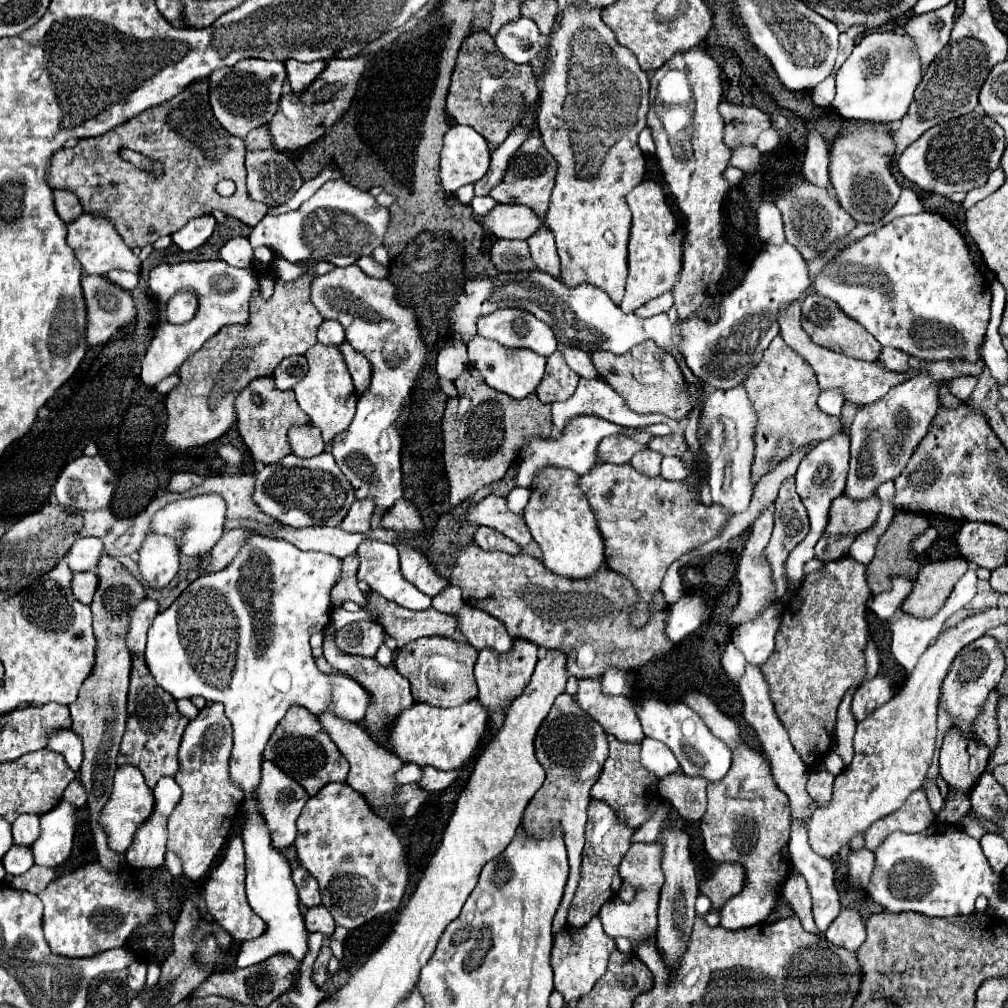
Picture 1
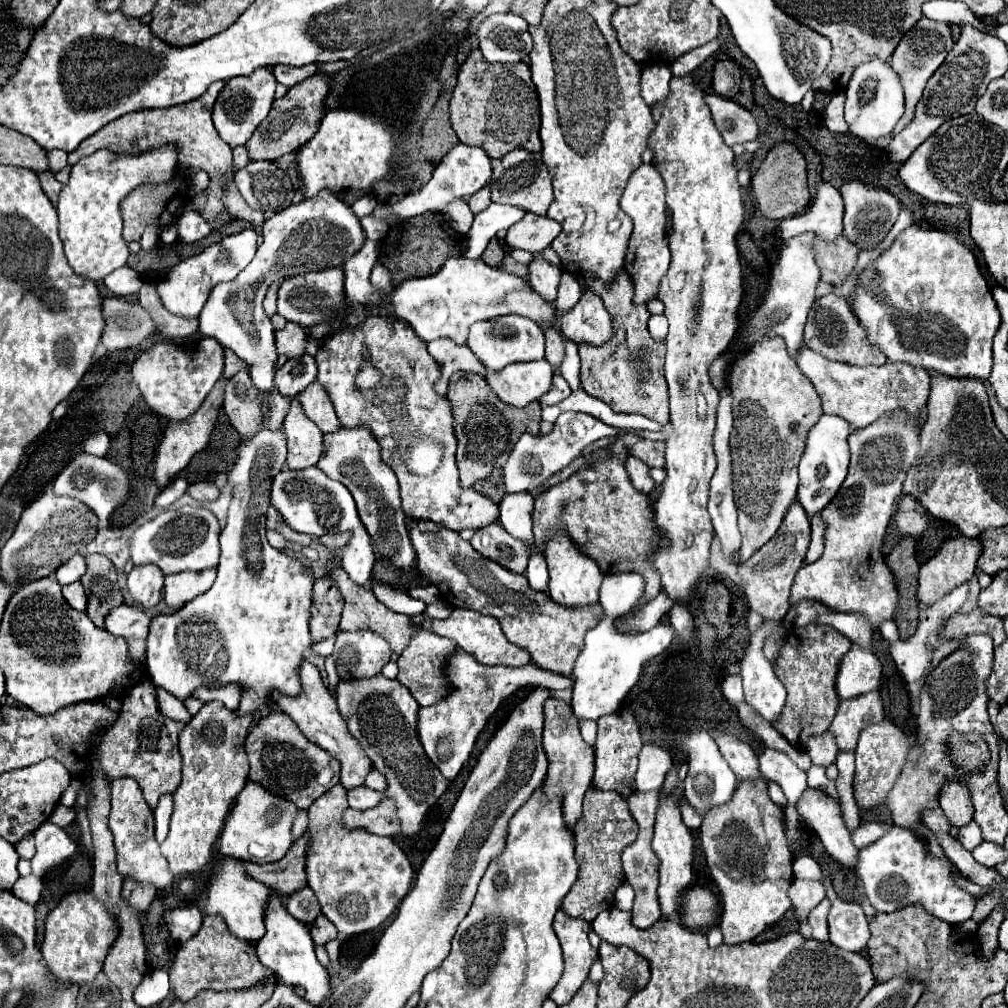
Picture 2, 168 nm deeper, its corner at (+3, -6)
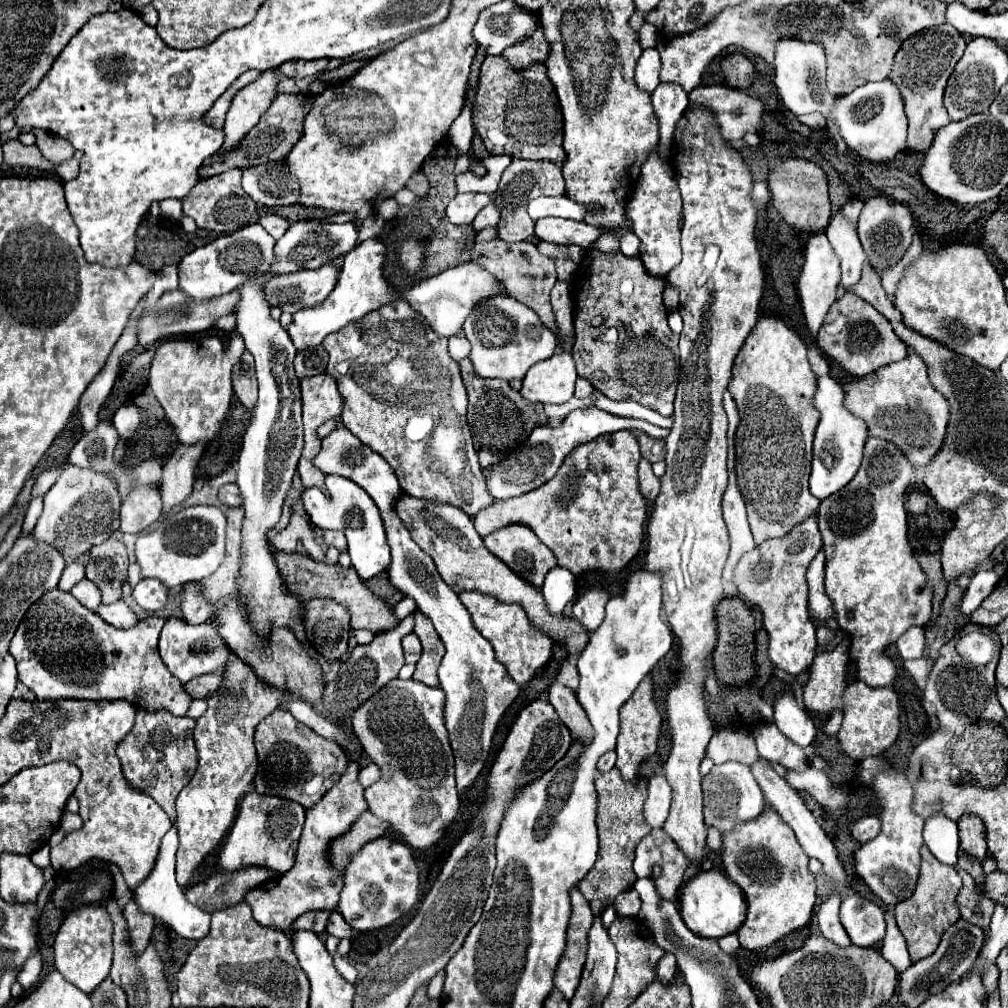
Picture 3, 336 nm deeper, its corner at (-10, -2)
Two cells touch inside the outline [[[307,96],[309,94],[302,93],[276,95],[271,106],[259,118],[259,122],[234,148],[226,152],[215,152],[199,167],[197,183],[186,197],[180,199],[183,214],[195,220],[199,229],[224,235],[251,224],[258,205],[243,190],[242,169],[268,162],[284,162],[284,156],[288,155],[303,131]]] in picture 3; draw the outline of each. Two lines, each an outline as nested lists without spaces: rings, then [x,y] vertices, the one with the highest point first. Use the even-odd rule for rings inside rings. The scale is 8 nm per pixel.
[[[278,94],[272,99],[271,106],[263,112],[259,122],[244,135],[234,148],[226,152],[215,152],[207,162],[203,163],[198,169],[198,180],[214,177],[223,174],[224,171],[231,169],[247,169],[268,162],[284,162],[284,156],[288,155],[289,150],[295,145],[296,140],[300,139],[303,131],[303,119],[305,112],[305,101],[309,94]]]
[[[231,169],[214,177],[198,180],[188,195],[180,199],[183,214],[195,220],[201,230],[216,232],[219,235],[231,234],[247,224],[255,215],[257,204],[246,195],[242,186],[242,169]]]

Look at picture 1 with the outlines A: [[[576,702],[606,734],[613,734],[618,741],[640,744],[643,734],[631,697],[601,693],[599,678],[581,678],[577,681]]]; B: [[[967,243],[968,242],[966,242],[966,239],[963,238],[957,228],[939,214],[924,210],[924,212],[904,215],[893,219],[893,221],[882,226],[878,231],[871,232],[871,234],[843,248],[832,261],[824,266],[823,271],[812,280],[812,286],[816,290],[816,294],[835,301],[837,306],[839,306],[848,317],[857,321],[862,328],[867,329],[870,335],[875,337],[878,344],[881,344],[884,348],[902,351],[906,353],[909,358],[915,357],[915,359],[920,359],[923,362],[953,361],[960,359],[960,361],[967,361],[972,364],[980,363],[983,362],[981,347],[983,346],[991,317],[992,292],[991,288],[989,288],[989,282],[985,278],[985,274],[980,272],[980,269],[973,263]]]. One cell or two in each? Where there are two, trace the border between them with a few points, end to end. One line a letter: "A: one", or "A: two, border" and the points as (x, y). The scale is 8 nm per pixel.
A: one
B: one

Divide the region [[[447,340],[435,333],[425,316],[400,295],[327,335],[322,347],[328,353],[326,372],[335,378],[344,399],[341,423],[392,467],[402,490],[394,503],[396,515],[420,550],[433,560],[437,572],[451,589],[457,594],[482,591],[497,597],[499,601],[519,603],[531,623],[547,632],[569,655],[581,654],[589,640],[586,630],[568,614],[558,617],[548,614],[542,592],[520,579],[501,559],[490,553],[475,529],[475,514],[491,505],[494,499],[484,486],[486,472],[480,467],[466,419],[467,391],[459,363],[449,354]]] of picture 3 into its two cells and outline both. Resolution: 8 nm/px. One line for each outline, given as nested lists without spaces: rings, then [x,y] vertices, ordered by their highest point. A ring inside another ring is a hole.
[[[395,295],[390,303],[379,306],[377,310],[367,313],[367,315],[352,323],[347,323],[346,327],[342,327],[339,331],[327,335],[327,338],[323,339],[322,347],[324,347],[328,353],[326,372],[335,378],[339,392],[344,399],[341,423],[344,424],[353,435],[357,436],[363,445],[367,445],[367,447],[379,453],[379,455],[387,461],[389,466],[392,467],[392,471],[397,475],[397,480],[399,480],[399,486],[402,492],[417,498],[455,505],[455,507],[463,509],[468,516],[474,518],[480,509],[491,505],[494,499],[491,498],[486,486],[484,486],[484,476],[486,472],[480,467],[476,448],[473,444],[472,435],[466,419],[468,407],[467,391],[461,378],[459,363],[449,354],[447,340],[448,338],[442,337],[433,331],[425,316],[421,315],[419,310],[411,307],[407,300],[402,299],[402,296]]]
[[[405,492],[399,494],[394,508],[408,534],[415,540],[420,550],[425,551],[435,563],[443,581],[459,594],[463,591],[482,591],[497,597],[499,601],[519,603],[527,612],[533,625],[547,632],[570,654],[581,654],[589,640],[586,630],[568,614],[552,617],[548,614],[542,592],[520,579],[501,559],[490,553],[483,538],[477,533],[473,518],[463,509],[449,503],[417,498]]]

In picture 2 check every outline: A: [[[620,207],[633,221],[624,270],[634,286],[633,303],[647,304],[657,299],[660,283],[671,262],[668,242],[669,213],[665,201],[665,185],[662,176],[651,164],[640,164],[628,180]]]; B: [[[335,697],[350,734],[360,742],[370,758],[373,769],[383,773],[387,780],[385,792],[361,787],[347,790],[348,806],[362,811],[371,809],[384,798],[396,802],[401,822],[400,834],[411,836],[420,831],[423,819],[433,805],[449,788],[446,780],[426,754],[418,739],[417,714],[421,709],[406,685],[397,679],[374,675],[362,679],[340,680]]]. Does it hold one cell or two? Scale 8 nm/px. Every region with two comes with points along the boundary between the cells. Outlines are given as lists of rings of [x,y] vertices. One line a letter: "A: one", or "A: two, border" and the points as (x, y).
A: one
B: one

